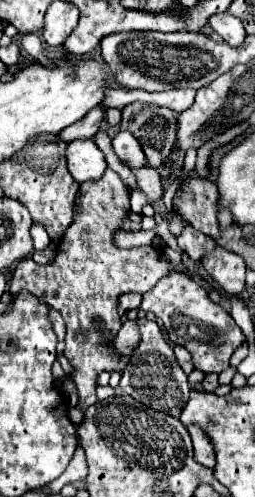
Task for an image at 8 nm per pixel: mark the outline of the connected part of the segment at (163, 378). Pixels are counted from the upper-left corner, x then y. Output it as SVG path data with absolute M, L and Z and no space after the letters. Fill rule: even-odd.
M138 319L136 325L140 331L140 345L130 355L130 361L124 369L120 387L124 393L128 393L136 401L144 403L146 407L152 407L152 409L158 409L166 415L178 417L188 401L188 395L190 395L188 375L178 365L176 355L172 351L172 345L168 345L164 341L164 337L162 337L162 333L158 333L158 325L154 321Z

